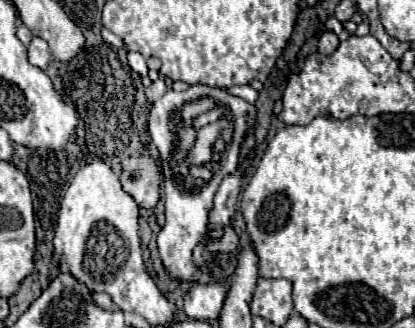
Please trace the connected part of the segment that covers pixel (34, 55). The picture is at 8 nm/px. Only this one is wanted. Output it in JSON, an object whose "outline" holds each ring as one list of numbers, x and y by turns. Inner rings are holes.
{"outline":[[33,37,31,43,29,43,29,61,39,67,39,69,45,69,51,61,51,51,49,51,49,45,41,39,41,37]]}

